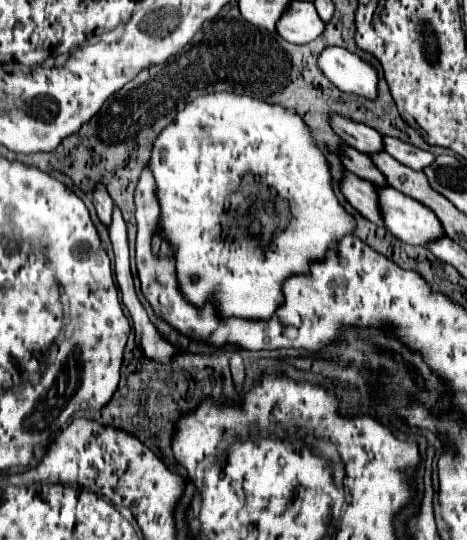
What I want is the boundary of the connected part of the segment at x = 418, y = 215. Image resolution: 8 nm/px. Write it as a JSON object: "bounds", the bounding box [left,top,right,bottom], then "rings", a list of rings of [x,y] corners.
{"bounds":[378,187,446,247],"rings":[[[392,187],[378,189],[378,195],[384,223],[400,241],[416,247],[428,247],[430,243],[446,237],[436,213],[432,213],[432,209],[420,201]]]}

